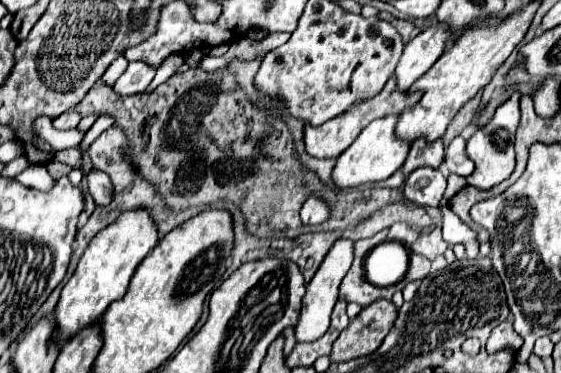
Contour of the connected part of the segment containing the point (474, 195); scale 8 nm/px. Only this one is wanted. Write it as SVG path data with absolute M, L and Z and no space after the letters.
M499 184L499 186L495 186L493 190L487 190L487 192L481 192L481 190L477 190L477 188L473 188L473 186L465 186L463 190L459 190L459 192L449 200L449 208L451 208L465 224L473 226L473 220L471 220L471 216L469 216L471 206L473 206L475 202L481 202L481 200L487 200L487 198L493 198L493 196L501 194L501 192L503 192L501 186L503 186L503 184Z

